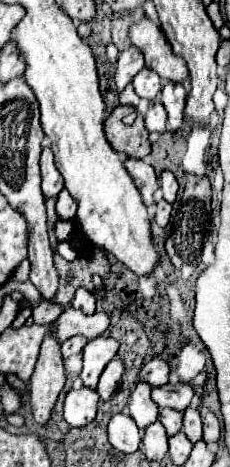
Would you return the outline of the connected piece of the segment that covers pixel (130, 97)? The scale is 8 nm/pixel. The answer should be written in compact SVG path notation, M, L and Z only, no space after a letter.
M127 84L125 90L119 92L119 102L121 102L121 104L133 104L133 106L139 104L139 96L135 93L133 84Z

